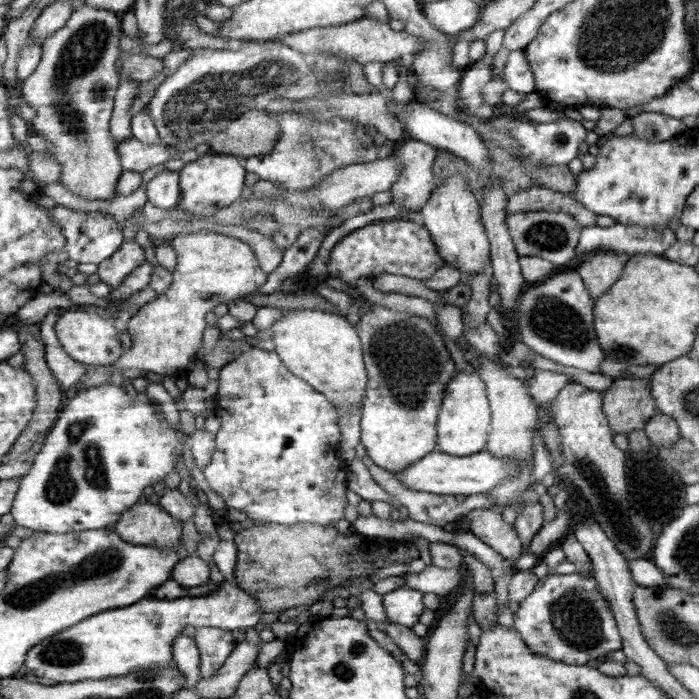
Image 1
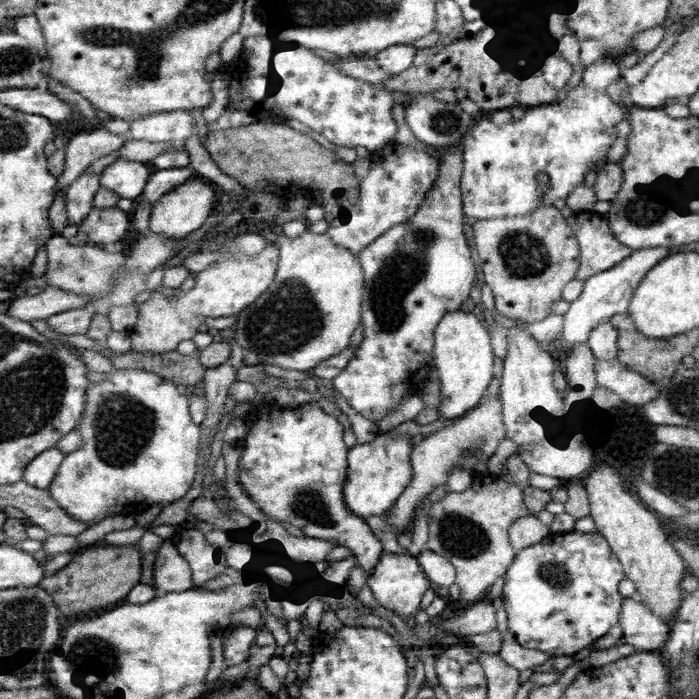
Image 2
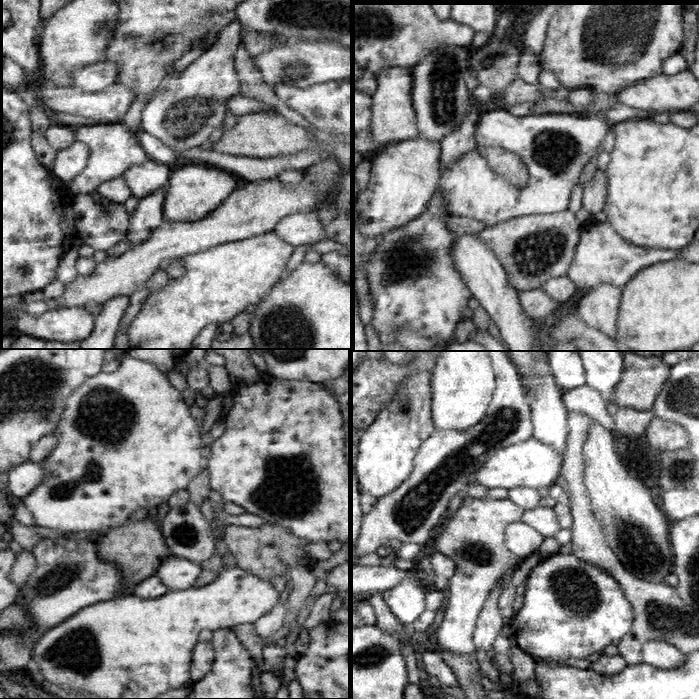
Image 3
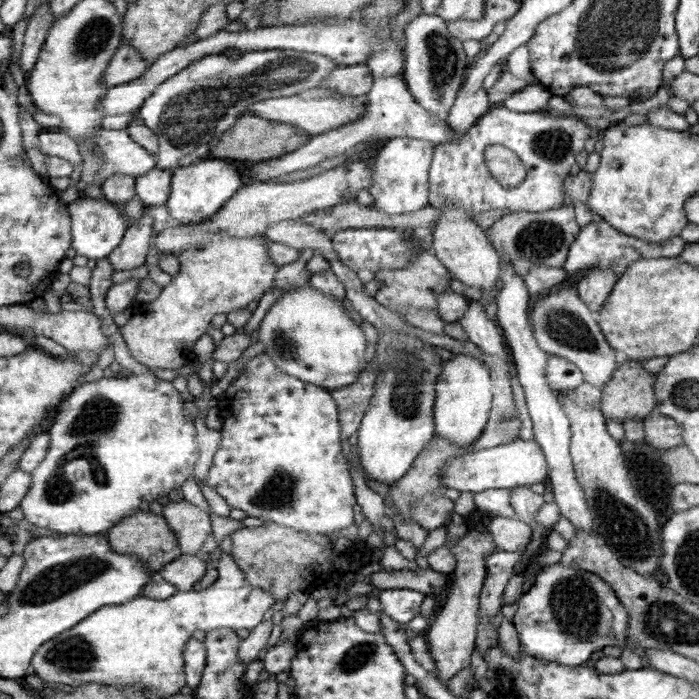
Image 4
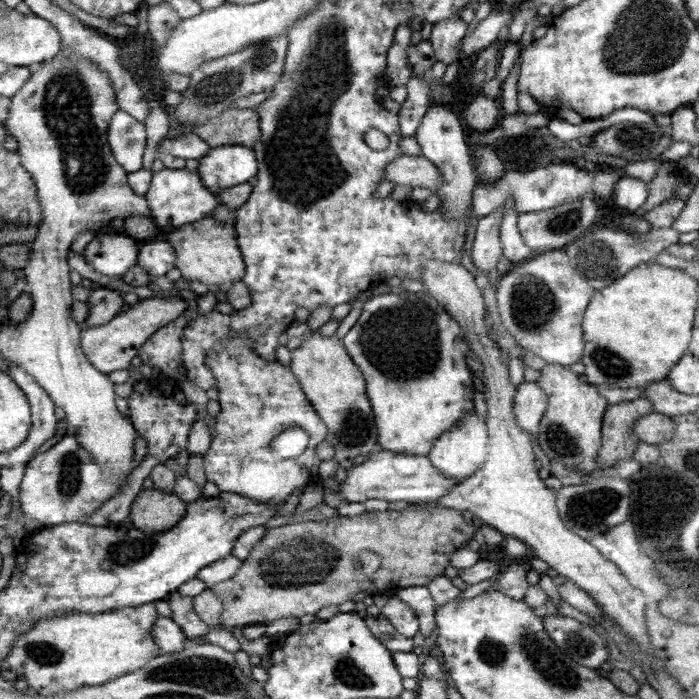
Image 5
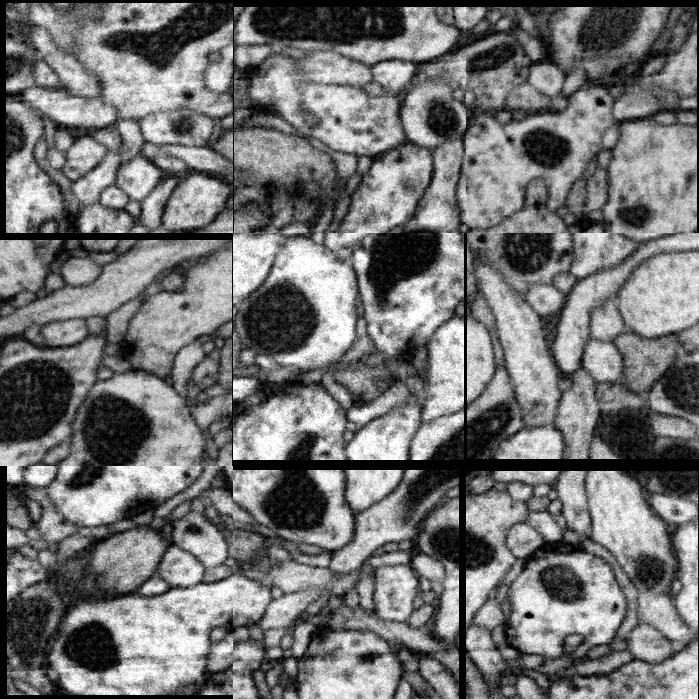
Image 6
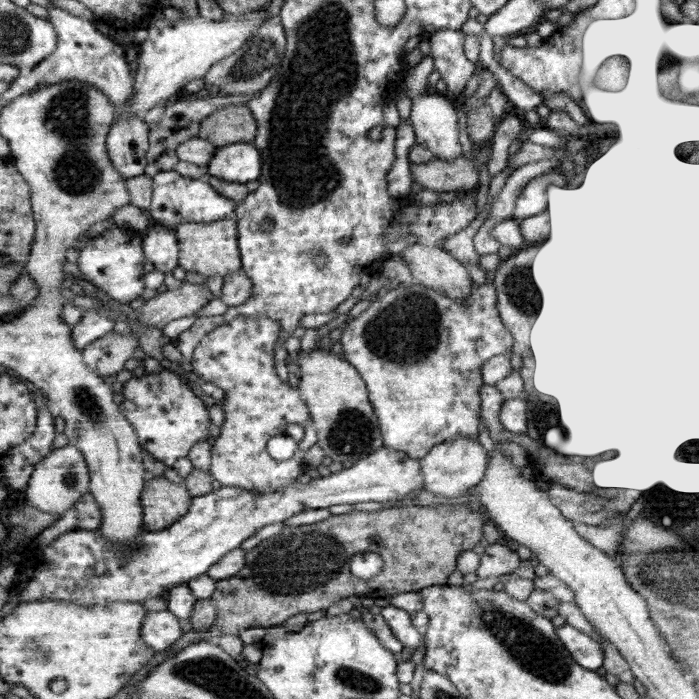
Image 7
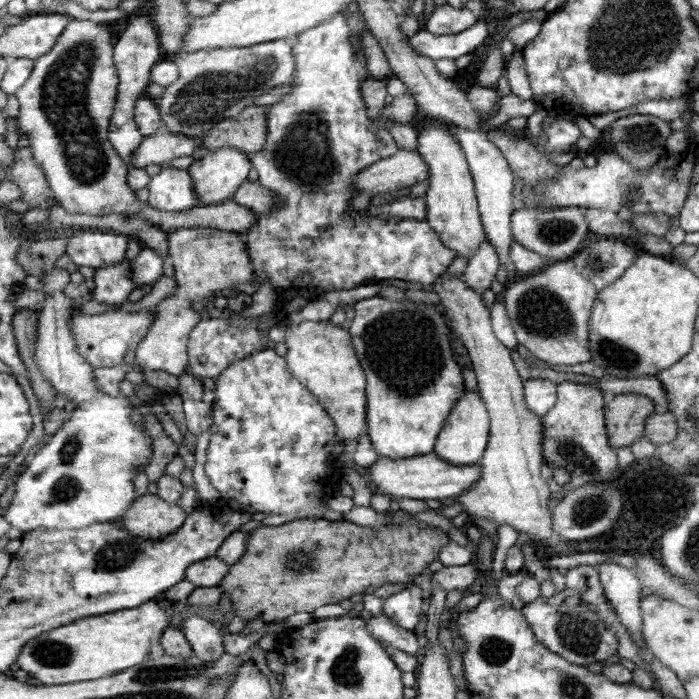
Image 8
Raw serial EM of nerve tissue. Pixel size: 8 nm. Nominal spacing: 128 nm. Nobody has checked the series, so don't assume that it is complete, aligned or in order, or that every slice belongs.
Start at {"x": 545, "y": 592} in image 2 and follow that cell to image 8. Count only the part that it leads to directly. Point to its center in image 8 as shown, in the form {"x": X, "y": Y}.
{"x": 565, "y": 624}

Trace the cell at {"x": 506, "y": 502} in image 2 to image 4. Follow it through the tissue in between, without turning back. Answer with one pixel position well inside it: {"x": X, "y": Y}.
{"x": 454, "y": 633}

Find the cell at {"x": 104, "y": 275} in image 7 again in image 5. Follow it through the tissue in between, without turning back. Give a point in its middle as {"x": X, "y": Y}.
{"x": 114, "y": 256}

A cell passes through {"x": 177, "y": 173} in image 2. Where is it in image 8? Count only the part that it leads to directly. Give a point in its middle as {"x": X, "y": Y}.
{"x": 112, "y": 285}

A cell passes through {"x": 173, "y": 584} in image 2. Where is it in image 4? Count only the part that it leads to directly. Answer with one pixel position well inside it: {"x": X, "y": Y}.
{"x": 185, "y": 572}

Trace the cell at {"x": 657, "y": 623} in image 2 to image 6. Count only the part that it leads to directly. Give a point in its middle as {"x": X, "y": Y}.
{"x": 647, "y": 643}

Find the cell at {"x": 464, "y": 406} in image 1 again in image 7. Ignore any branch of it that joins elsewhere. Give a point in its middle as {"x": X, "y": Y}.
{"x": 451, "y": 470}

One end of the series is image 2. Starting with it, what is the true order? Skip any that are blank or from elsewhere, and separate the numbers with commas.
2, 6, 3, 4, 1, 8, 5, 7

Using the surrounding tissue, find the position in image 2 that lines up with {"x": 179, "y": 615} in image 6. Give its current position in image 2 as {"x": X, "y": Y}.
{"x": 173, "y": 620}

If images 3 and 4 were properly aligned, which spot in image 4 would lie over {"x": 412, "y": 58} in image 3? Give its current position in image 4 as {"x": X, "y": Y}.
{"x": 407, "y": 54}

